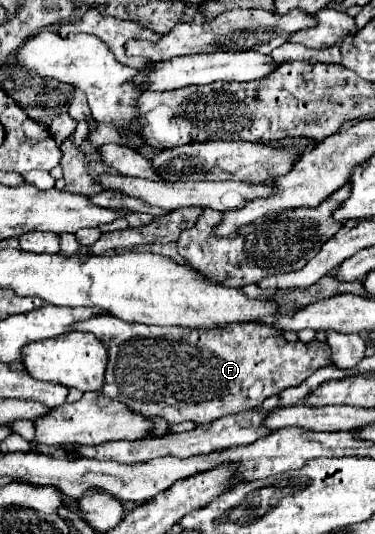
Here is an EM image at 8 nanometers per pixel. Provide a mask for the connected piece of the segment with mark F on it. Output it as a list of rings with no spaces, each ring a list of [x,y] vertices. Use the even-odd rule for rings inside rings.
[[[94,315],[86,321],[78,321],[70,325],[70,331],[90,331],[94,333],[108,351],[108,367],[104,375],[102,395],[108,399],[124,403],[130,411],[146,417],[162,417],[168,423],[194,421],[210,423],[218,417],[242,413],[258,407],[264,399],[278,395],[286,387],[300,385],[306,377],[310,377],[316,369],[330,365],[330,349],[320,341],[294,341],[288,343],[282,339],[282,333],[270,325],[260,323],[240,323],[240,325],[224,325],[214,329],[188,329],[188,327],[158,327],[158,325],[142,325],[128,323],[116,319],[112,315]]]

